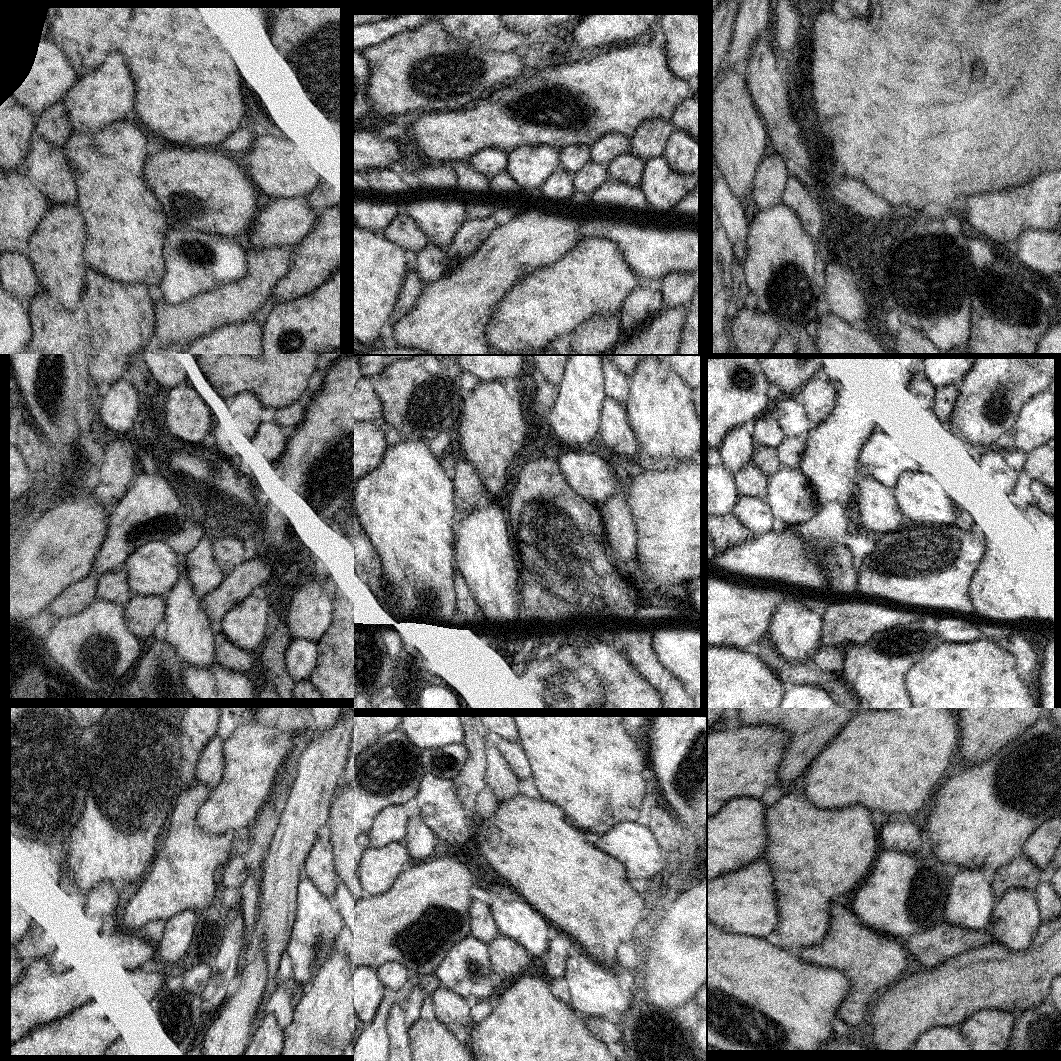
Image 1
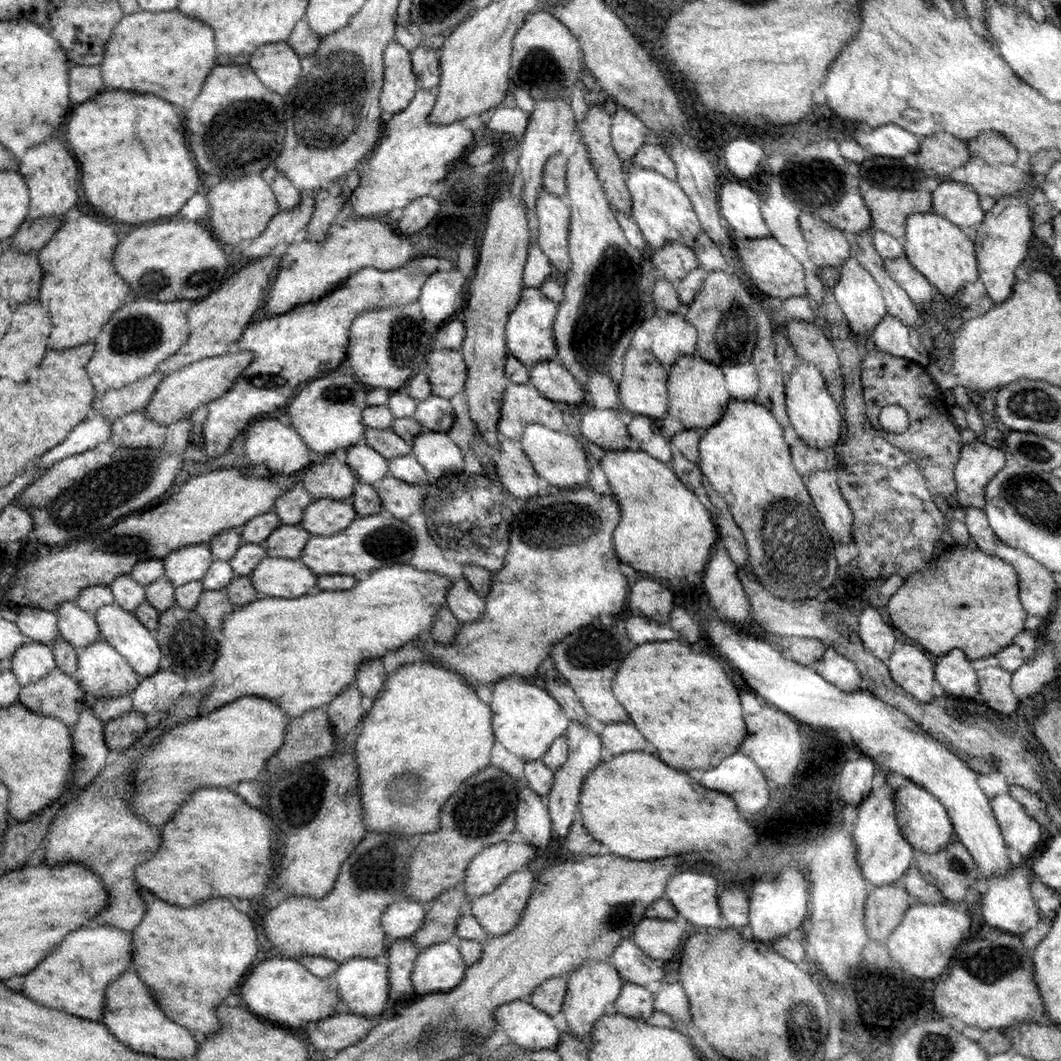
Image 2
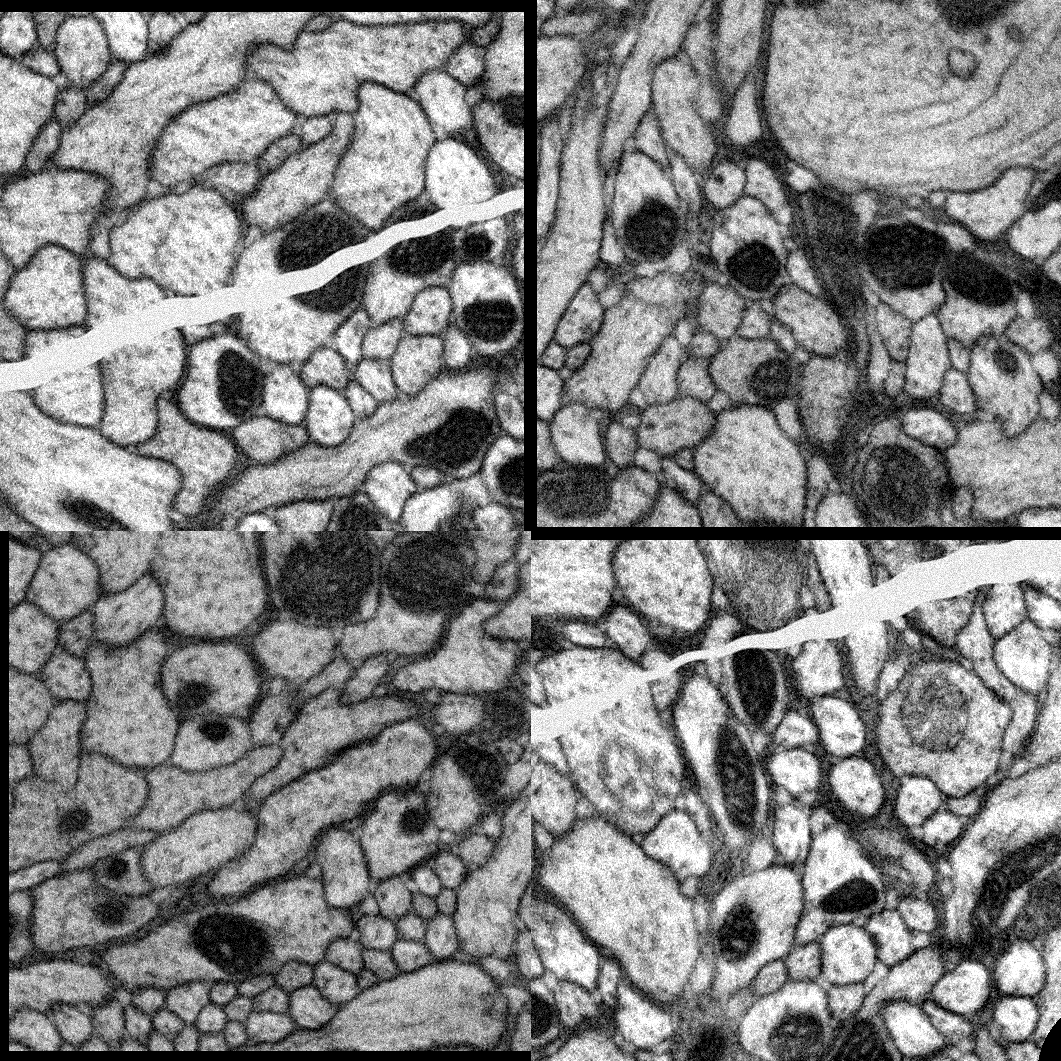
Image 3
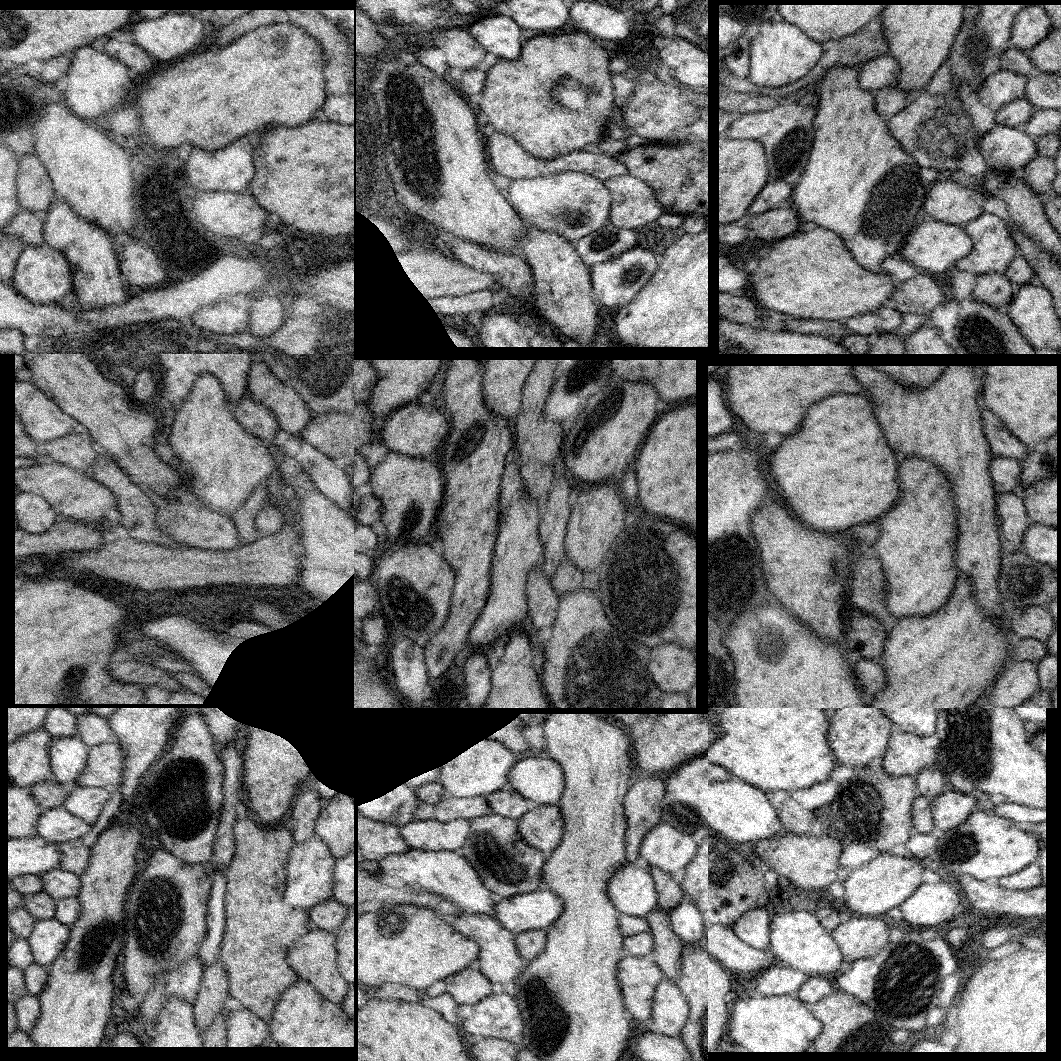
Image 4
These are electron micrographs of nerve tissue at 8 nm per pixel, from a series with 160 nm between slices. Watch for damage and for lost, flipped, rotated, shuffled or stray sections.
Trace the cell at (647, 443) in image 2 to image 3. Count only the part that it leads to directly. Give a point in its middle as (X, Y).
(686, 484)

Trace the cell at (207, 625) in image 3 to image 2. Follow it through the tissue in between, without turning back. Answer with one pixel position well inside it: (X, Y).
(136, 165)

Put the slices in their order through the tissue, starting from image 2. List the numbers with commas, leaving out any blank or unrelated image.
2, 4, 1, 3

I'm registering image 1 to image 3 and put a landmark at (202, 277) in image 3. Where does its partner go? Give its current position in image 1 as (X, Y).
(916, 798)

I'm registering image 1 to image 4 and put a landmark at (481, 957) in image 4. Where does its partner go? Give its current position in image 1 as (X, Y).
(422, 1007)

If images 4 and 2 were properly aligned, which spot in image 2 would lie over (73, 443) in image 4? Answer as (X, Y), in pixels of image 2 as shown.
(545, 167)

